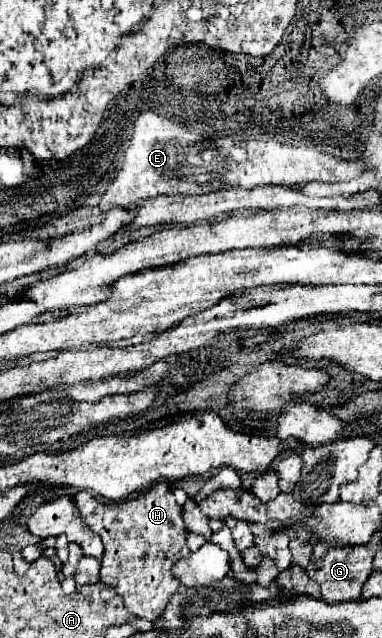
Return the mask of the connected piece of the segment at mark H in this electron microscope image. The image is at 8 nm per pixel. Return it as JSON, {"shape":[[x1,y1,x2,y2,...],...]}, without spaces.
{"shape":[[160,481,154,489,138,493,122,501,98,501,88,491,80,491,74,503,84,523,102,537,104,559,100,567,100,581,112,587,136,617,156,621,162,617,170,597,178,589,178,581,170,573,174,561,190,553,186,545,186,525,182,521,182,507,174,501,170,487]]}

